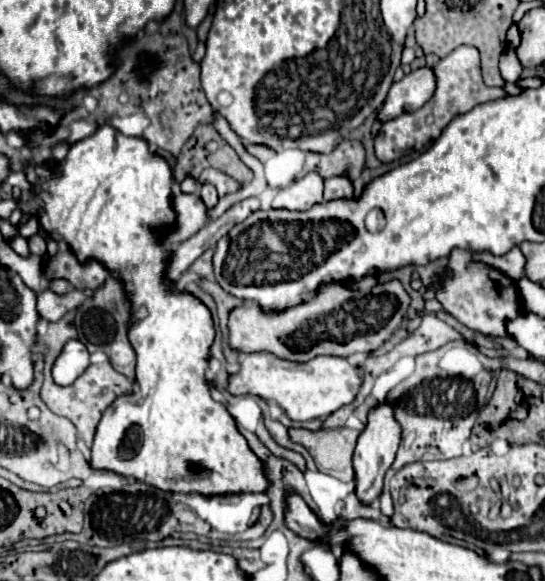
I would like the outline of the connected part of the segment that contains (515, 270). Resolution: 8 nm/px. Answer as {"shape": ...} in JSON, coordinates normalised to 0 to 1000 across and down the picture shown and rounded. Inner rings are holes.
{"shape":[[[939,425],[932,435],[925,439],[903,439],[899,432],[884,432],[881,439],[873,439],[873,446],[910,460],[914,466],[921,466],[925,473],[932,473],[936,480],[950,484],[961,473],[961,435],[954,432],[954,425]]]}

